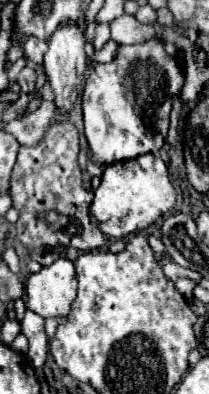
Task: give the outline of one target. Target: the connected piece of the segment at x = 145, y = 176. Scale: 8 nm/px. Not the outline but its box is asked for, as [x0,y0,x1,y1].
[90,155,176,239]

